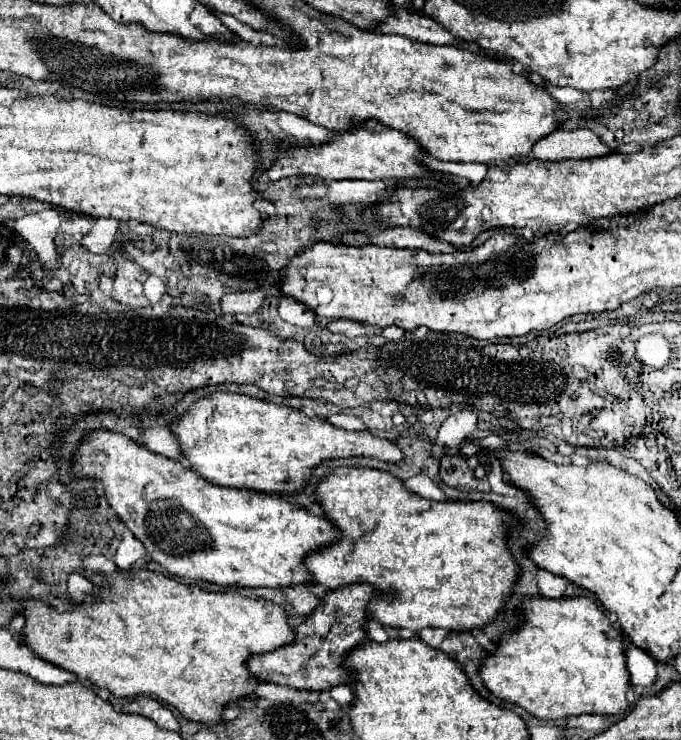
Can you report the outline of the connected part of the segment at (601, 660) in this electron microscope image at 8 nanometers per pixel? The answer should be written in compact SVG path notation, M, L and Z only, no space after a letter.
M527 596L519 604L519 626L505 630L495 642L495 648L483 658L479 676L489 692L497 698L525 708L539 720L555 722L569 714L621 714L627 710L629 672L623 660L621 632L587 596Z

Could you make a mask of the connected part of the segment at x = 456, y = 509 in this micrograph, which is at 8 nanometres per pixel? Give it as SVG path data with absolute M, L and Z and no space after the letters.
M335 468L331 474L323 476L323 480L317 482L315 488L315 496L317 502L321 504L325 516L329 518L329 522L339 530L339 538L337 542L333 540L331 544L327 544L327 548L317 548L317 552L313 550L311 556L307 554L303 564L311 576L311 582L321 584L325 588L337 588L337 586L345 586L345 584L353 584L353 582L365 582L371 584L375 588L375 594L369 604L367 604L367 618L383 624L383 626L393 626L393 628L409 628L409 630L421 630L425 626L431 628L445 628L445 630L471 630L475 626L485 626L489 624L497 612L503 608L505 598L511 594L511 588L515 586L515 576L519 572L511 552L505 546L505 526L511 524L511 514L505 514L503 510L499 510L497 506L493 506L491 502L435 502L435 500L425 500L409 490L403 488L403 482L395 476L391 476L389 472L381 472L381 470L371 470L371 468Z

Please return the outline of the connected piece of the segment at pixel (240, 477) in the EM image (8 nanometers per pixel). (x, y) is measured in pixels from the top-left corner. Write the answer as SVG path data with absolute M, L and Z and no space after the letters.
M213 392L211 396L199 398L191 404L191 408L175 422L169 424L169 430L177 438L181 446L181 462L203 476L207 482L229 486L229 488L247 488L257 492L297 492L307 482L311 468L327 458L349 458L349 456L371 456L385 462L399 462L403 458L401 450L381 438L371 434L369 430L343 430L335 428L321 418L309 418L301 410L293 410L289 406L277 406L271 402L263 402L245 394L231 392Z

